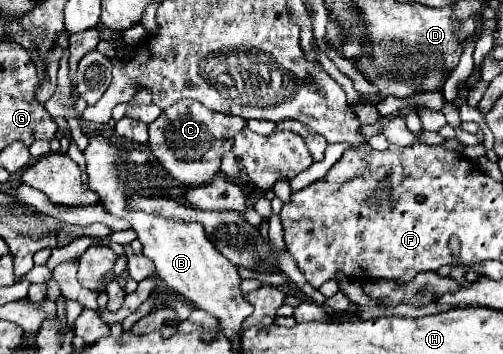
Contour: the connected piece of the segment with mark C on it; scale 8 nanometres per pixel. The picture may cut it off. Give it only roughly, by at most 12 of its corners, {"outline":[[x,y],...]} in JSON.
{"outline":[[196,100],[162,110],[148,146],[174,180],[200,186],[246,120]]}

